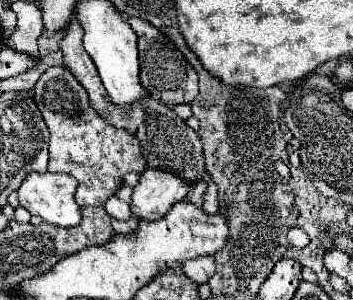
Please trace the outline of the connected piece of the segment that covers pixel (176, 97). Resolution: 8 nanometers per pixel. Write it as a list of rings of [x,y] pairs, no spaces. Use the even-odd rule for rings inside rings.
[[[127,17],[127,21],[139,37],[141,83],[143,83],[143,87],[147,87],[149,95],[163,103],[171,103],[171,105],[191,103],[197,97],[197,71],[193,69],[193,65],[171,43],[171,39],[163,39],[163,31],[155,31],[155,27],[151,27],[151,23],[147,23],[145,19]],[[143,37],[147,37],[147,41]]]

